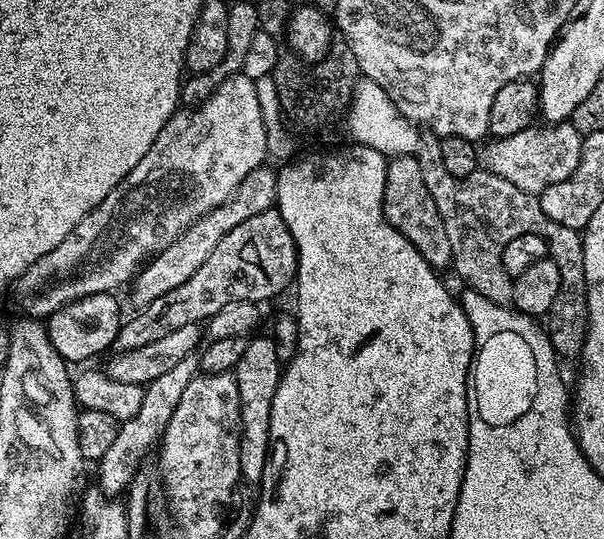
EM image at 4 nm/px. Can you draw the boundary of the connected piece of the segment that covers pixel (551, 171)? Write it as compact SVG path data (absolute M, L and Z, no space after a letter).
M535 124L516 136L494 138L490 146L491 175L506 178L524 192L541 195L543 191L568 180L580 164L584 135L569 124Z

